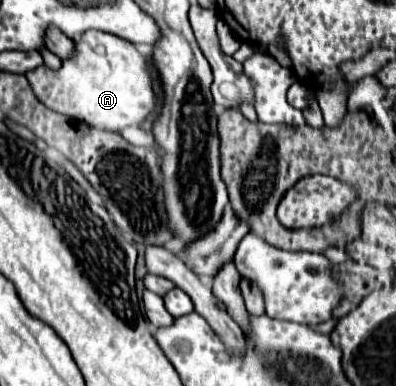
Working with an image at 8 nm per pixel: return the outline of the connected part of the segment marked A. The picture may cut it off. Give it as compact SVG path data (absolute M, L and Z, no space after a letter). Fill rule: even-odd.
M86 30L84 36L74 42L74 54L66 60L62 60L62 66L58 70L50 70L48 66L38 66L36 70L26 72L26 78L42 104L54 112L60 112L64 116L70 116L74 120L82 120L94 128L102 130L112 130L118 132L126 126L132 124L142 124L146 118L152 116L154 106L156 106L156 96L152 92L152 76L150 76L150 66L148 60L142 58L142 54L126 40L98 32L98 30Z

